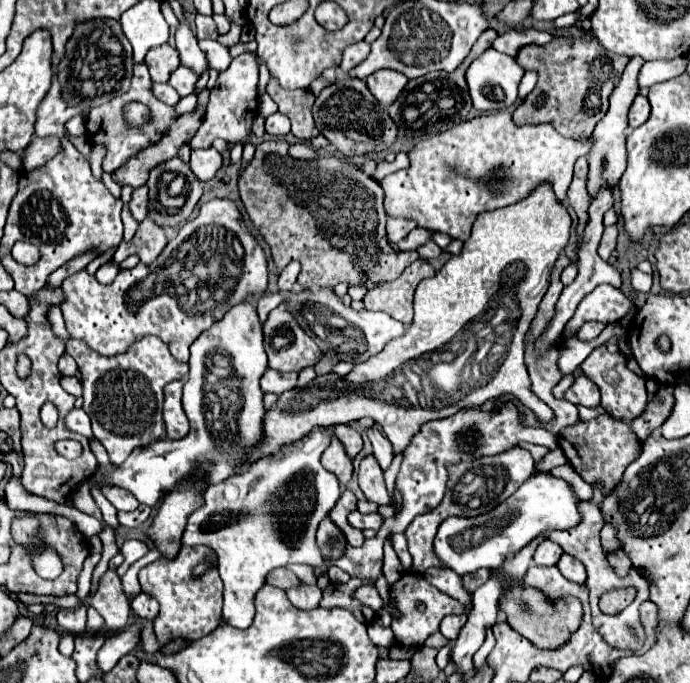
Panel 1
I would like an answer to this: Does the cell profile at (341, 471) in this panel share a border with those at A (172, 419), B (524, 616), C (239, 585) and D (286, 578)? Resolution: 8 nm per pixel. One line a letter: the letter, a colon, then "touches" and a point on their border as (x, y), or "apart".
A: apart
B: apart
C: touches (328, 469)
D: apart

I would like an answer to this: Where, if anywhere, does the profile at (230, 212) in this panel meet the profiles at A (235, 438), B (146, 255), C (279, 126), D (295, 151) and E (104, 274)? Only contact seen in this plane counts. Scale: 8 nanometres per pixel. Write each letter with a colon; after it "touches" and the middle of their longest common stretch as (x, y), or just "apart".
A: touches (211, 326)
B: touches (158, 257)
C: apart
D: apart
E: touches (104, 283)

